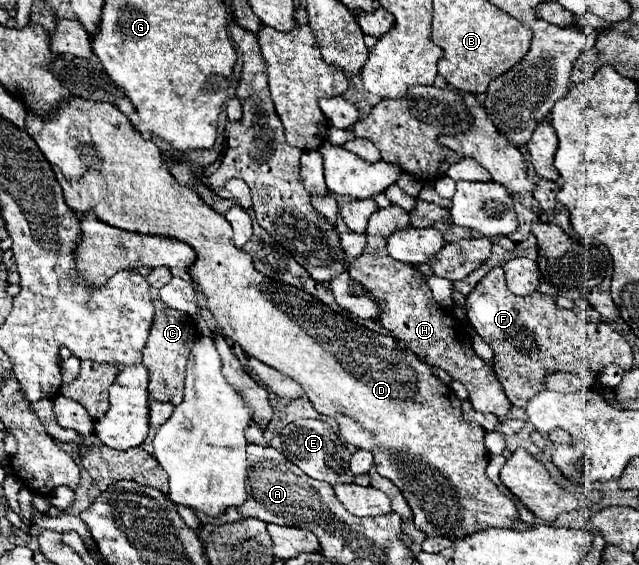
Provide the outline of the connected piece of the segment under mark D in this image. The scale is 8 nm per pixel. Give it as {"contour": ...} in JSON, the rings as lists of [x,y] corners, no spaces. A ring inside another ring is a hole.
{"contour":[[[68,98],[58,104],[48,120],[40,120],[36,114],[28,112],[26,134],[50,162],[64,190],[64,200],[74,212],[84,214],[92,210],[110,226],[142,234],[164,234],[196,250],[196,262],[188,268],[188,274],[204,294],[206,306],[214,314],[222,334],[232,338],[246,354],[298,382],[312,406],[338,422],[340,434],[348,444],[374,452],[376,472],[402,490],[412,508],[414,526],[420,532],[458,540],[460,536],[486,528],[514,528],[520,522],[514,500],[504,496],[486,476],[486,432],[462,420],[462,402],[454,390],[434,378],[432,368],[420,362],[414,352],[408,348],[400,350],[392,336],[364,328],[348,314],[334,312],[304,290],[262,276],[254,268],[252,256],[234,246],[228,220],[204,204],[192,188],[180,186],[174,180],[162,160],[160,148],[146,140],[114,104]]]}

